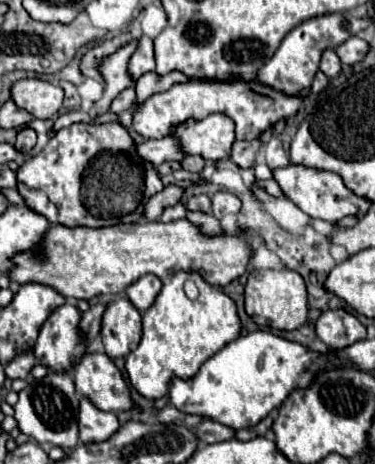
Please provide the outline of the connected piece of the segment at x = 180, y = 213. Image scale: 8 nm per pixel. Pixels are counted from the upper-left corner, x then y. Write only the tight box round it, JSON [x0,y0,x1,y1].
[161,203,187,223]

